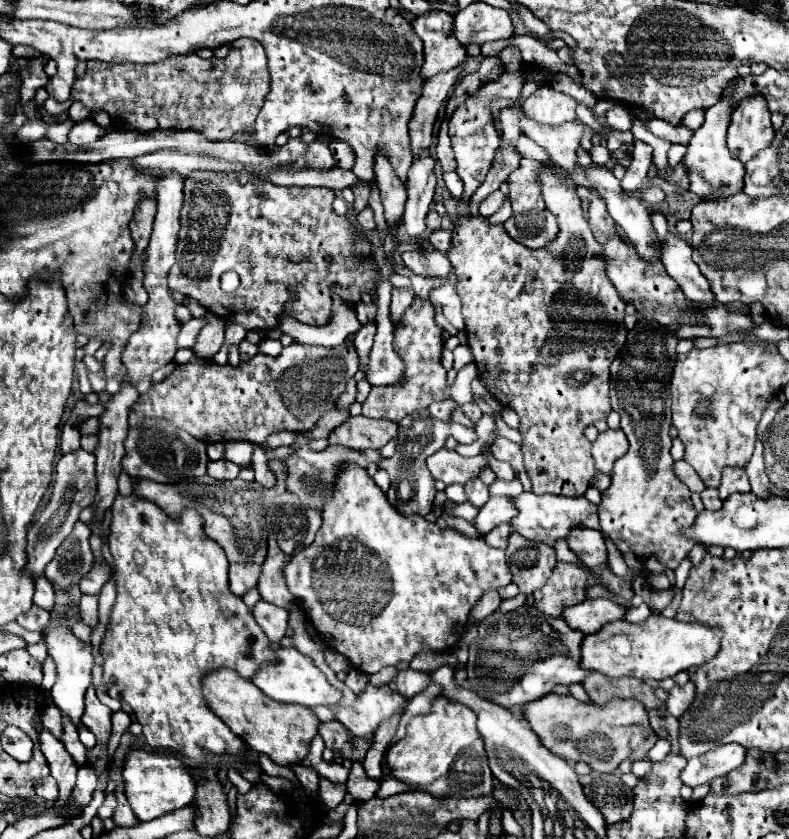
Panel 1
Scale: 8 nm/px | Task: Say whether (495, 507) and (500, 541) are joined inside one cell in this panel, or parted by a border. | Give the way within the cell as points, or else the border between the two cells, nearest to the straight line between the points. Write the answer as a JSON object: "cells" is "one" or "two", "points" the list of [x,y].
{"cells":"two","points":[[484,536],[488,535],[489,531],[492,531],[493,529],[495,529],[495,527],[498,527],[500,524],[510,523]]}

